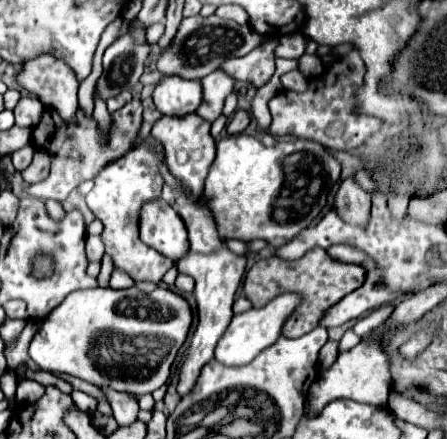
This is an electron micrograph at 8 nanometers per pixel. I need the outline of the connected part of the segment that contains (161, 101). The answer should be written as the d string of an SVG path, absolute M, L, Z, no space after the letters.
M179 76L163 78L153 92L155 106L167 116L187 116L193 114L203 102L201 84L195 80L183 80Z

